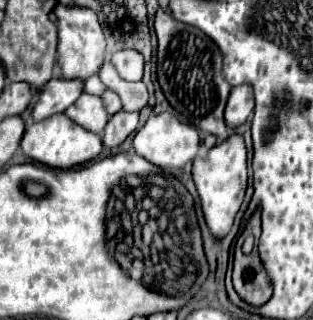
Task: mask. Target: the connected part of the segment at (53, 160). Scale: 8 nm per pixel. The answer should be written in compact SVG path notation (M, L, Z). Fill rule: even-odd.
M57 114L43 122L35 122L35 124L27 126L27 130L21 138L21 152L27 158L31 158L39 164L45 164L49 168L61 168L61 170L67 170L67 168L73 168L77 164L97 158L101 148L103 148L103 142L97 134L87 132L81 126L73 124L65 114Z

